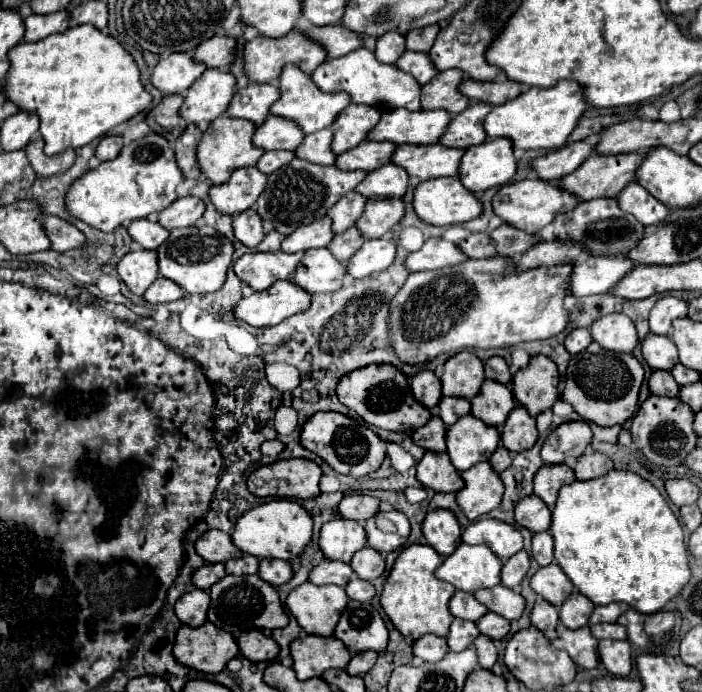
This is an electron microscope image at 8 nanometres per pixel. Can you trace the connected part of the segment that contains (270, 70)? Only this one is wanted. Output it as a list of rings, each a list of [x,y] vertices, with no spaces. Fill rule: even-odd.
[[[292,30],[290,34],[286,34],[282,38],[256,36],[254,40],[244,44],[244,72],[246,72],[250,82],[268,82],[268,84],[274,84],[278,80],[280,72],[282,72],[282,66],[288,64],[288,62],[296,64],[298,68],[302,68],[302,72],[310,74],[324,60],[326,60],[326,52],[322,50],[322,46],[312,42],[310,38],[306,40],[306,36],[300,30]]]

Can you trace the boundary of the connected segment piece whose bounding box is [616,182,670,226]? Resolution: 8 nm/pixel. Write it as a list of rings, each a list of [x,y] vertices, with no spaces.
[[[630,182],[620,194],[618,194],[618,206],[624,212],[630,212],[638,222],[642,222],[644,226],[658,226],[666,216],[668,216],[668,208],[654,200],[654,196],[650,196],[640,184]]]

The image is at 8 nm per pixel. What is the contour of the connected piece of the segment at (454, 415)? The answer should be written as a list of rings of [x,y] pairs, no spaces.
[[[442,396],[438,408],[440,408],[440,418],[444,420],[444,424],[450,426],[450,424],[454,424],[454,420],[458,420],[458,416],[470,414],[470,400],[462,400],[462,398],[454,398],[454,396]]]

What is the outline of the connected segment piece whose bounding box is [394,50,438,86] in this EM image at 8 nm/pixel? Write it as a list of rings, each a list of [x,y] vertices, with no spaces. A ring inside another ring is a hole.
[[[406,50],[396,62],[394,66],[406,74],[412,74],[414,80],[418,80],[420,86],[428,84],[436,74],[438,70],[434,68],[434,64],[430,62],[428,54],[422,54],[422,52],[410,52]]]

